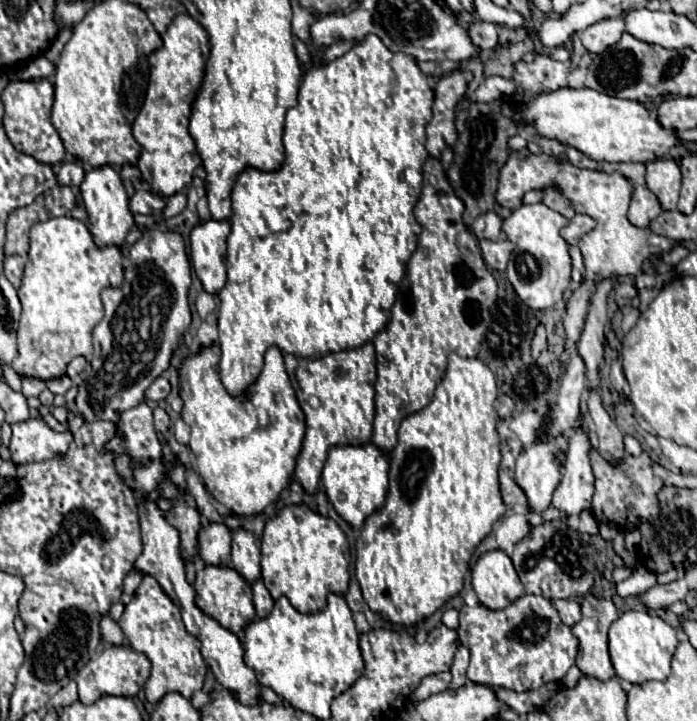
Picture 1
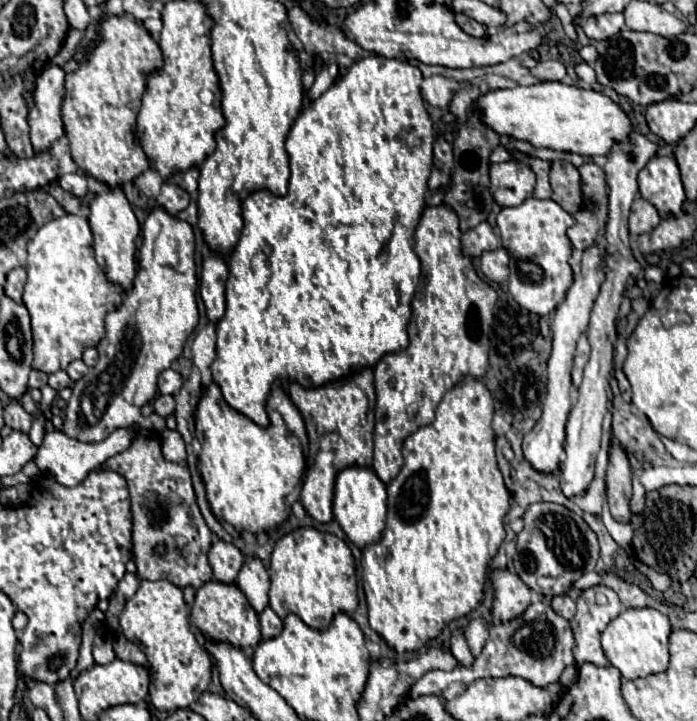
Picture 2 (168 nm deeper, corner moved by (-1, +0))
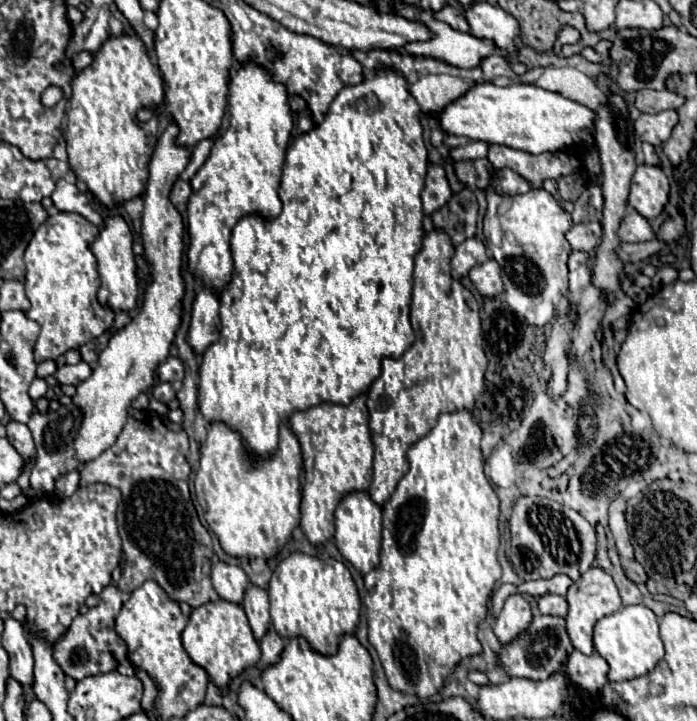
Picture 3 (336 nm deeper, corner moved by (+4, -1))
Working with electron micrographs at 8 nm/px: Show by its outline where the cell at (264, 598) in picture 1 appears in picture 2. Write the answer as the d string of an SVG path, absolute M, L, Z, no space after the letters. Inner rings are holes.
M266 607L260 613L260 623L262 623L262 637L264 639L272 639L274 635L282 633L282 619L270 607Z

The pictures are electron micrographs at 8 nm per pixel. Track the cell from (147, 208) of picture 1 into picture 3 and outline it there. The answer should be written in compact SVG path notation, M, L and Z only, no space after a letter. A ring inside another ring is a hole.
M177 180L175 186L173 186L173 190L171 190L171 202L173 202L175 206L181 204L181 202L187 204L189 196L191 196L191 186L189 186L187 182L183 182L183 180Z

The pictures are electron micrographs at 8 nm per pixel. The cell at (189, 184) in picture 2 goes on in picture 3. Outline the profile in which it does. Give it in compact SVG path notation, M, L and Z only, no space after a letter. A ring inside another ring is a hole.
M209 138L209 140L201 140L197 146L191 148L191 160L189 160L187 168L185 168L183 174L181 174L181 180L189 182L189 180L193 178L193 174L195 174L195 172L201 168L201 164L207 160L209 150L211 150L211 144L213 144L213 138Z

